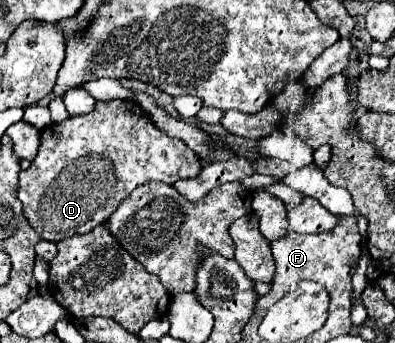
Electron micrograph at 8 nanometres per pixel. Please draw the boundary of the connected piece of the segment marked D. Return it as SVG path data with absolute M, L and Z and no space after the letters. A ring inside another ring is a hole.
M109 100L97 102L95 110L85 116L67 118L61 124L51 124L41 132L41 146L31 162L31 168L19 174L17 198L23 202L23 214L33 230L47 242L91 232L95 226L105 224L117 206L141 184L161 180L175 184L181 178L195 178L201 170L199 156L189 150L179 138L169 138L145 114L135 100Z

